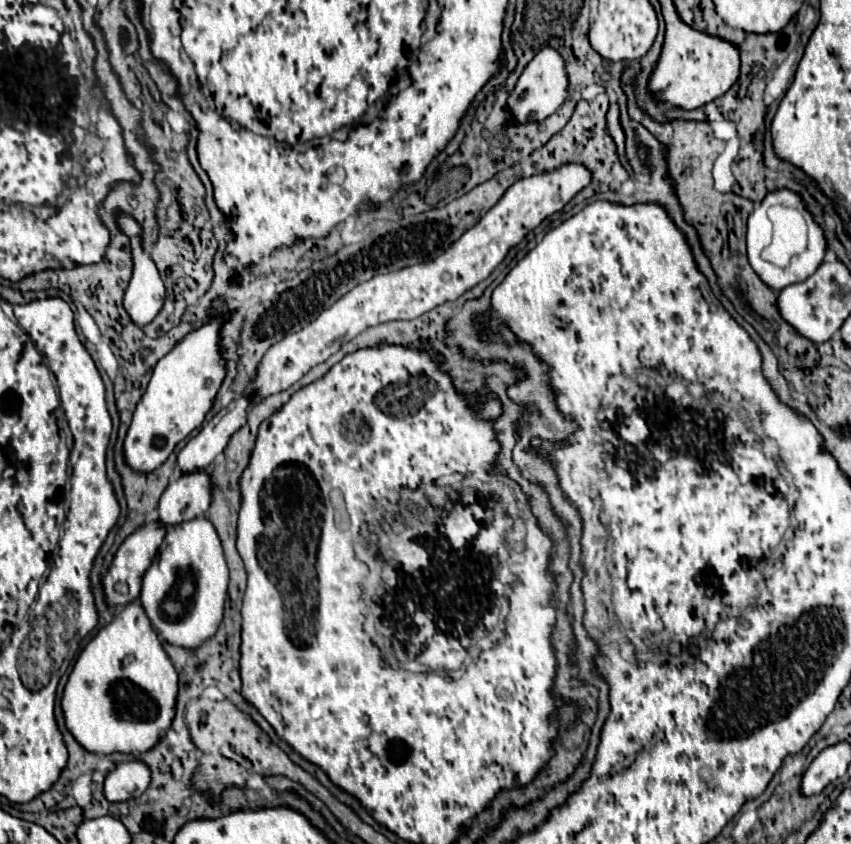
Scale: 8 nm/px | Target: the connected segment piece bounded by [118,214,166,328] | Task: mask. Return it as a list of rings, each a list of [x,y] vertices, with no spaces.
[[[120,214],[118,222],[120,222],[120,228],[130,238],[130,244],[132,244],[132,262],[134,262],[132,280],[130,280],[130,284],[126,288],[126,294],[124,294],[124,308],[130,314],[132,322],[142,328],[142,326],[150,324],[158,316],[158,312],[162,310],[162,304],[164,304],[164,298],[166,298],[166,288],[164,288],[164,282],[162,282],[162,278],[160,278],[158,270],[156,270],[156,264],[152,262],[150,254],[142,248],[142,240],[140,240],[142,226],[132,216],[128,216],[128,214]]]

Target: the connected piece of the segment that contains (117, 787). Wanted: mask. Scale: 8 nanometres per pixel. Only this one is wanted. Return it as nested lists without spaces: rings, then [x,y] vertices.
[[[142,762],[118,764],[112,772],[108,772],[104,780],[104,796],[110,802],[126,802],[138,798],[146,792],[150,784],[150,770]]]

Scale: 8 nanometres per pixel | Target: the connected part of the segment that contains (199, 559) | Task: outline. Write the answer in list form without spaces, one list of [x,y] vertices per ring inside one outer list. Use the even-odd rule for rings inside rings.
[[[194,518],[170,526],[156,558],[142,576],[138,604],[146,608],[150,624],[160,630],[160,638],[180,648],[198,648],[214,636],[224,616],[228,590],[228,568],[220,538],[206,518]]]

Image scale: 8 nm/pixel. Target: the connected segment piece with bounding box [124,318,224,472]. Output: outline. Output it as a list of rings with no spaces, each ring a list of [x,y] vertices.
[[[222,318],[206,322],[178,342],[176,348],[156,364],[124,440],[124,460],[134,472],[152,472],[162,466],[174,446],[204,422],[204,416],[212,408],[214,396],[224,380],[224,358],[218,344],[220,326]]]

